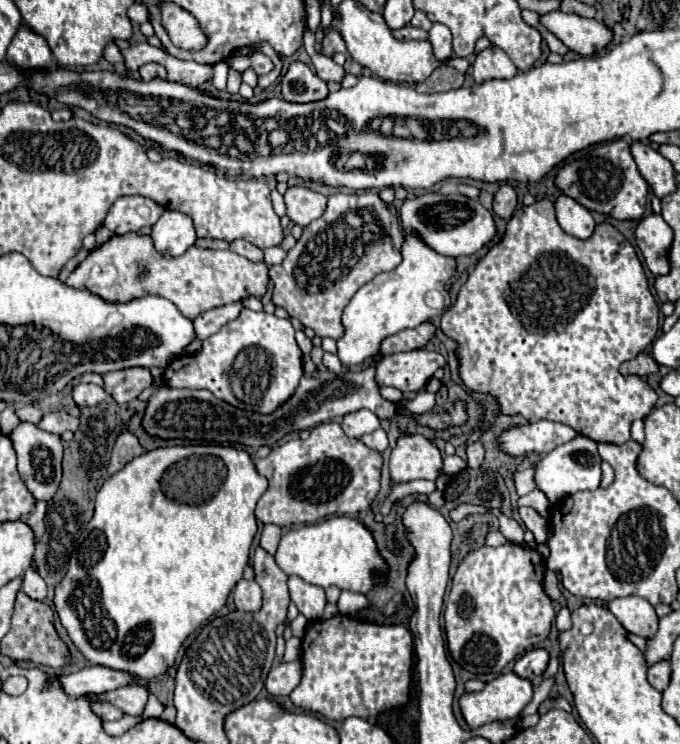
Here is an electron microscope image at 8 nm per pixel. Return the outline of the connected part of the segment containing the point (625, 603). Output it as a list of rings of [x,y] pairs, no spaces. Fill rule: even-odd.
[[[640,596],[614,598],[606,604],[606,608],[632,634],[638,634],[642,638],[650,638],[658,630],[658,616],[656,616],[652,604]]]

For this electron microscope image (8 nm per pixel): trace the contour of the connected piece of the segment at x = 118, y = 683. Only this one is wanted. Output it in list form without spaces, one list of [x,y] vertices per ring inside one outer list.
[[[88,666],[70,676],[60,676],[60,682],[68,696],[78,698],[86,692],[110,692],[122,686],[130,686],[136,682],[136,676],[106,666]]]

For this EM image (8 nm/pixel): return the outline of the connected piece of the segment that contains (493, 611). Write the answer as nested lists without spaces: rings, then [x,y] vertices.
[[[502,544],[496,548],[482,546],[466,554],[452,578],[452,588],[444,608],[448,650],[458,666],[472,674],[500,674],[510,660],[518,658],[520,654],[548,638],[556,612],[552,600],[542,588],[544,572],[546,562],[542,554],[536,548],[524,544]]]

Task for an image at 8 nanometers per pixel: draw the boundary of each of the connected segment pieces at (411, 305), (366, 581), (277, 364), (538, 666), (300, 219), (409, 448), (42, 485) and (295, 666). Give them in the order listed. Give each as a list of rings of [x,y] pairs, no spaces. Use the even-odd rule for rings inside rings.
[[[406,234],[402,256],[404,260],[400,266],[396,266],[392,272],[378,274],[372,282],[362,286],[344,308],[342,312],[344,334],[342,338],[336,340],[338,344],[336,354],[342,366],[356,366],[356,364],[366,362],[368,358],[380,352],[380,342],[384,338],[406,328],[416,328],[422,322],[426,322],[430,316],[444,312],[444,308],[434,310],[428,304],[440,301],[430,296],[449,296],[449,292],[446,291],[446,282],[454,274],[456,260],[442,256],[434,252],[432,248],[426,248],[426,244],[418,240],[418,236],[410,236],[410,234]]]
[[[334,516],[330,520],[298,526],[286,532],[274,558],[288,576],[300,576],[304,582],[322,588],[338,586],[340,590],[362,594],[376,584],[382,584],[386,574],[386,562],[380,558],[370,530],[362,522],[348,516]]]
[[[242,308],[236,320],[226,322],[216,334],[208,336],[200,354],[184,354],[164,370],[164,382],[170,388],[204,388],[236,408],[262,414],[270,414],[284,404],[294,394],[300,376],[302,352],[294,340],[290,318],[252,312],[248,308]]]
[[[534,648],[534,650],[526,652],[524,656],[520,656],[520,658],[516,660],[514,672],[516,672],[518,676],[522,676],[522,678],[532,680],[534,676],[544,674],[544,670],[546,670],[546,666],[548,666],[548,660],[550,660],[550,656],[548,656],[548,652],[546,652],[544,648]]]
[[[290,186],[284,194],[284,202],[288,218],[302,228],[320,218],[326,208],[326,196],[306,186]]]
[[[418,434],[416,436],[402,436],[390,456],[392,482],[408,482],[408,480],[416,480],[416,478],[426,478],[426,480],[434,480],[438,484],[438,488],[444,490],[448,478],[438,474],[440,466],[442,466],[440,450],[430,440],[426,440],[424,436],[418,436]]]
[[[22,422],[12,434],[10,440],[14,444],[14,450],[18,454],[18,472],[26,484],[26,488],[30,490],[30,494],[34,496],[36,502],[40,500],[50,500],[62,480],[62,440],[60,436],[50,436],[50,432],[42,432],[40,428],[36,428],[34,424],[26,424]]]
[[[294,660],[294,662],[280,662],[276,668],[270,670],[268,680],[266,680],[266,688],[272,696],[288,696],[302,678],[302,660]]]

